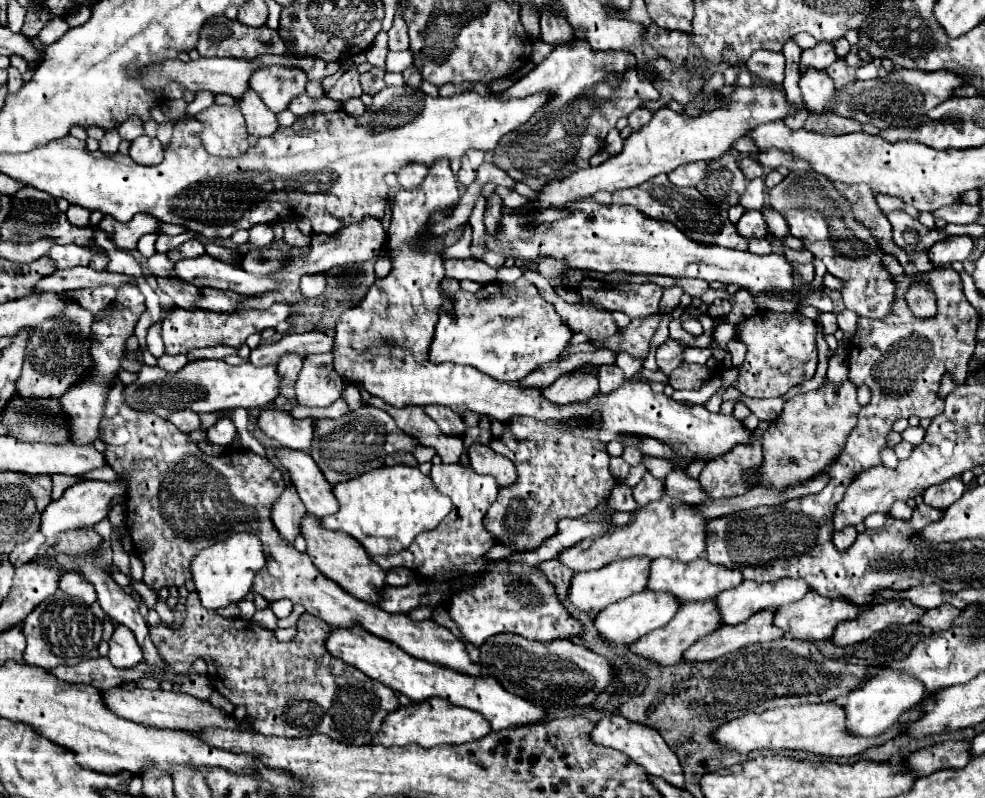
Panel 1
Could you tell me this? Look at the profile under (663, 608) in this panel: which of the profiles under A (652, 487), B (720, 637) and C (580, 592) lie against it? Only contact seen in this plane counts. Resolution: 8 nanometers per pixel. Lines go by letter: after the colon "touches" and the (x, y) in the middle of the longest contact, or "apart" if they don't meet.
A: apart
B: apart
C: touches (619, 599)

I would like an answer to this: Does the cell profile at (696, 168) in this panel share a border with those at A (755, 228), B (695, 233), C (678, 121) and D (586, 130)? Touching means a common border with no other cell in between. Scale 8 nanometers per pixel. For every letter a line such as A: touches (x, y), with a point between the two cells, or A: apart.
A: apart
B: touches (676, 185)
C: touches (687, 163)
D: apart

